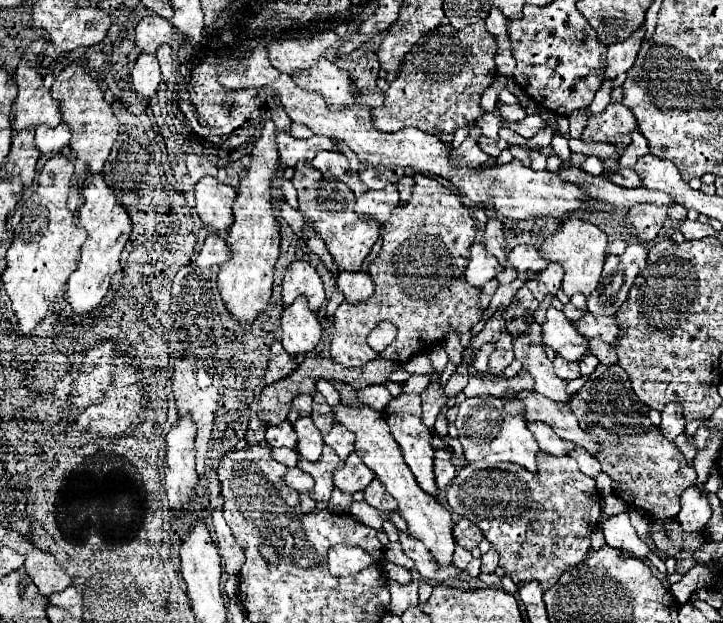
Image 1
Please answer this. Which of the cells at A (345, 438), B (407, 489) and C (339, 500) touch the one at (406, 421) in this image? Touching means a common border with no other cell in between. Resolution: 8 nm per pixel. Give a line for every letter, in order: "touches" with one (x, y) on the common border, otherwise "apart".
A: apart
B: touches (404, 458)
C: apart

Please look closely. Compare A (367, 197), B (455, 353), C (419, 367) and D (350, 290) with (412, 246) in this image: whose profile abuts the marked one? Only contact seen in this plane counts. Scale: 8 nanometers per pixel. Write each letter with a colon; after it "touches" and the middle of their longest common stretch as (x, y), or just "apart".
A: touches (390, 215)
B: touches (458, 337)
C: touches (413, 357)
D: touches (371, 293)

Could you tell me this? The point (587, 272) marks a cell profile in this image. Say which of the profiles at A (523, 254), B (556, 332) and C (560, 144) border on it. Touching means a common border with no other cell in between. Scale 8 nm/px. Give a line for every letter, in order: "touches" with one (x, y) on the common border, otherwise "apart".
A: touches (542, 256)
B: apart
C: apart

